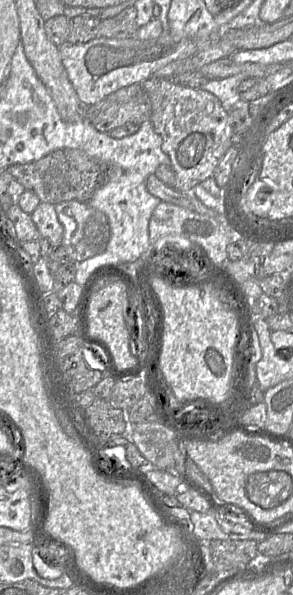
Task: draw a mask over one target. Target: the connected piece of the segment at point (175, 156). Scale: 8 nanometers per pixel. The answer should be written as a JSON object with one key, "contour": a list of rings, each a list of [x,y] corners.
{"contour":[[[150,77],[142,82],[152,106],[150,122],[162,138],[162,150],[170,159],[178,191],[191,191],[214,174],[218,163],[231,147],[228,112],[218,98],[201,88],[190,88],[173,79]]]}

